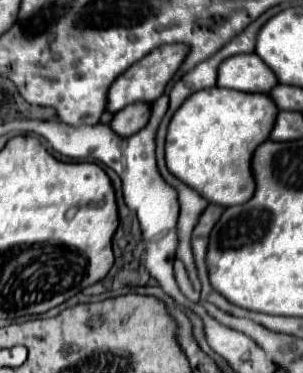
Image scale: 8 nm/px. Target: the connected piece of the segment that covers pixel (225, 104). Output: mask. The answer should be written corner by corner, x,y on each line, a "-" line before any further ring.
213,87
191,95
169,123
165,145
169,171
209,203
223,207
247,203
255,193
251,157
253,151
269,139
277,113
279,109
267,93
241,93

